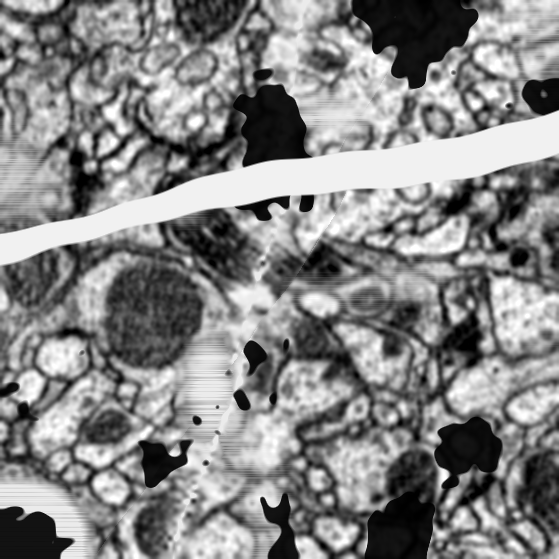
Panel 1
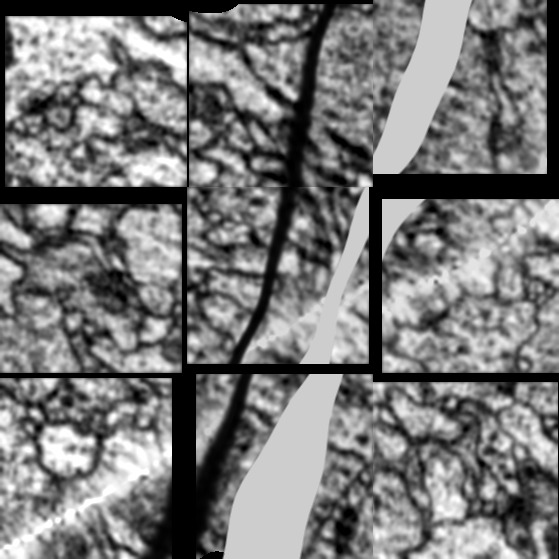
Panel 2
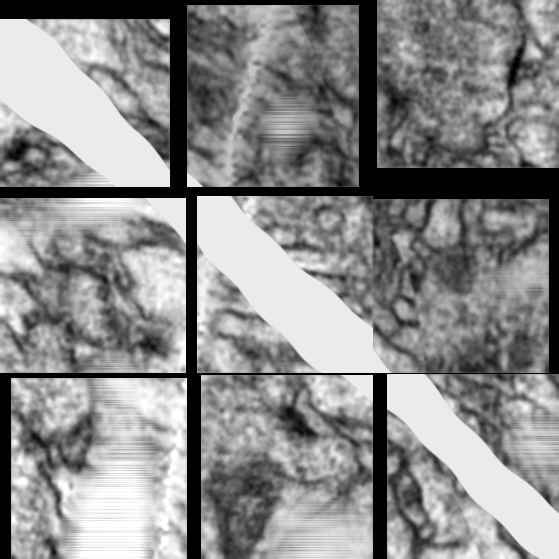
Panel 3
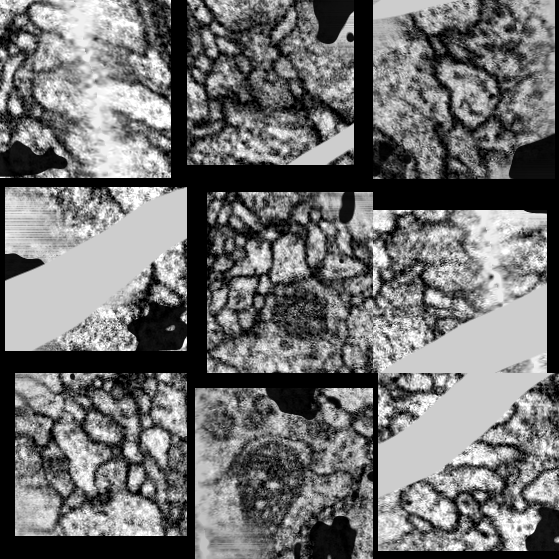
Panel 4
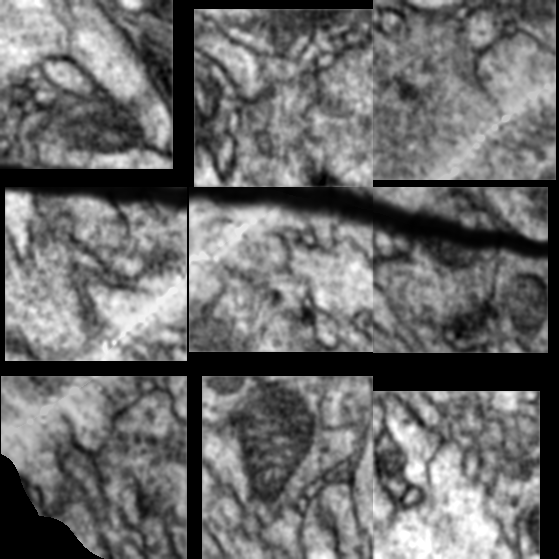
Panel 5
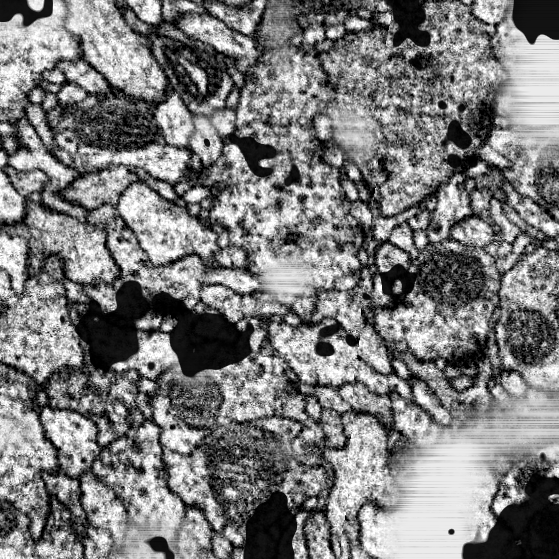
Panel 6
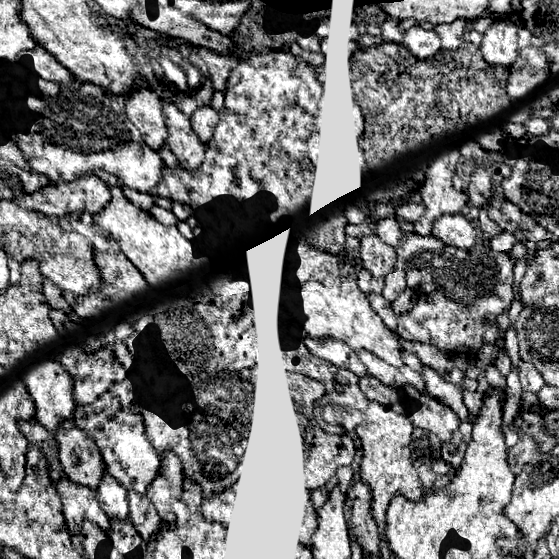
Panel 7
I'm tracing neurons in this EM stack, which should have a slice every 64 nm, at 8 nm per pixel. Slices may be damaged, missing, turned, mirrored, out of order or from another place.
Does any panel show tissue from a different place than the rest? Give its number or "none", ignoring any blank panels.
1

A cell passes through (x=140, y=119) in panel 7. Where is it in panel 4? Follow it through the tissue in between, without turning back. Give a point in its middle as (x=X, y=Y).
(x=153, y=72)

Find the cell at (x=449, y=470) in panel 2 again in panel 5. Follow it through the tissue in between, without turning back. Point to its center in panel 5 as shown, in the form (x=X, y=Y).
(x=419, y=446)

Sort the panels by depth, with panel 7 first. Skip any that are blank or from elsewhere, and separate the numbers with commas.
7, 6, 5, 4, 3, 2

